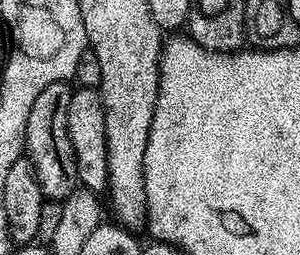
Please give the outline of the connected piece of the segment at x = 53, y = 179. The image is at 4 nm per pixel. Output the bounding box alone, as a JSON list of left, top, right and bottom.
[25,80,79,201]

